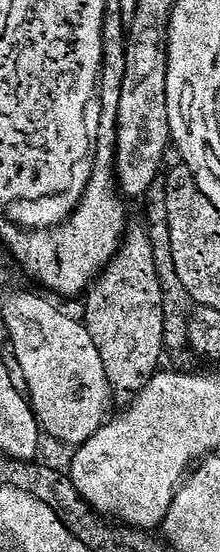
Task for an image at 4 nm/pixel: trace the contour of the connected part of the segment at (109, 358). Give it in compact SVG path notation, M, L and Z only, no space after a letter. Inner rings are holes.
M131 226L126 231L122 246L90 284L84 298L84 322L92 341L96 341L96 349L100 349L100 361L104 361L111 392L115 396L138 395L159 374L166 349L162 290L145 226Z

